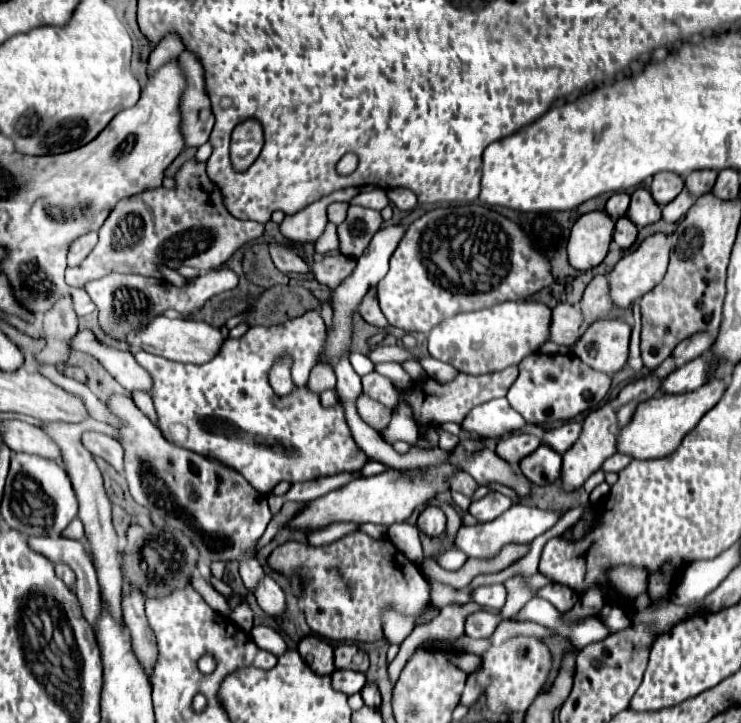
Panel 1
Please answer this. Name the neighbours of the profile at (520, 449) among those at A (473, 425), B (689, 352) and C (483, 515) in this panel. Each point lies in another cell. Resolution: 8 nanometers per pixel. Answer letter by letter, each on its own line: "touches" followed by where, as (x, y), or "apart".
A: touches (508, 433)
B: apart
C: apart

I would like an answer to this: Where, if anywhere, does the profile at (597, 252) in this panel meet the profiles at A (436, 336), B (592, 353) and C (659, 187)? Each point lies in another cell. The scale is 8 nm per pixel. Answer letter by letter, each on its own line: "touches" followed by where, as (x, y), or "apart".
A: apart
B: apart
C: apart

